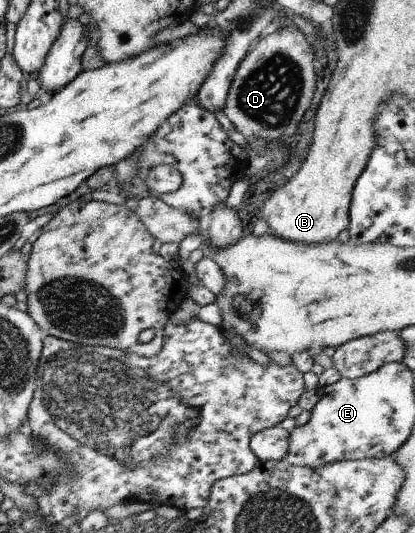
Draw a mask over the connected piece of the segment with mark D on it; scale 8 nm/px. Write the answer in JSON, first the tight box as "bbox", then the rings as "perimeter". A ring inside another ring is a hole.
{"bbox":[222,25,317,140],"perimeter":[[[282,25],[264,36],[256,48],[242,58],[228,88],[222,111],[244,139],[289,140],[298,133],[301,118],[315,90],[317,77],[312,61],[316,52],[314,43],[296,26]]]}

